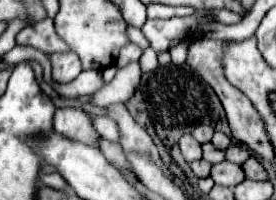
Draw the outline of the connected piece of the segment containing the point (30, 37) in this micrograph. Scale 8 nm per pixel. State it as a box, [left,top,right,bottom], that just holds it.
[17,19,69,53]

